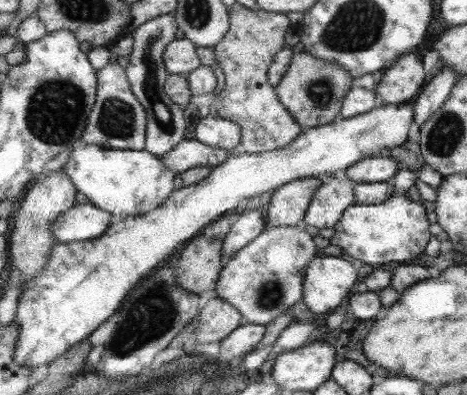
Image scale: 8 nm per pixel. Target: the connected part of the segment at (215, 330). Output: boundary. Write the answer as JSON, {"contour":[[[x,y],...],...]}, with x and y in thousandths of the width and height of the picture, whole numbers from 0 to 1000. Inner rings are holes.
{"contour":[[[465,749],[448,757],[426,785],[415,815],[415,851],[424,868],[471,866],[518,820],[514,787]]]}

